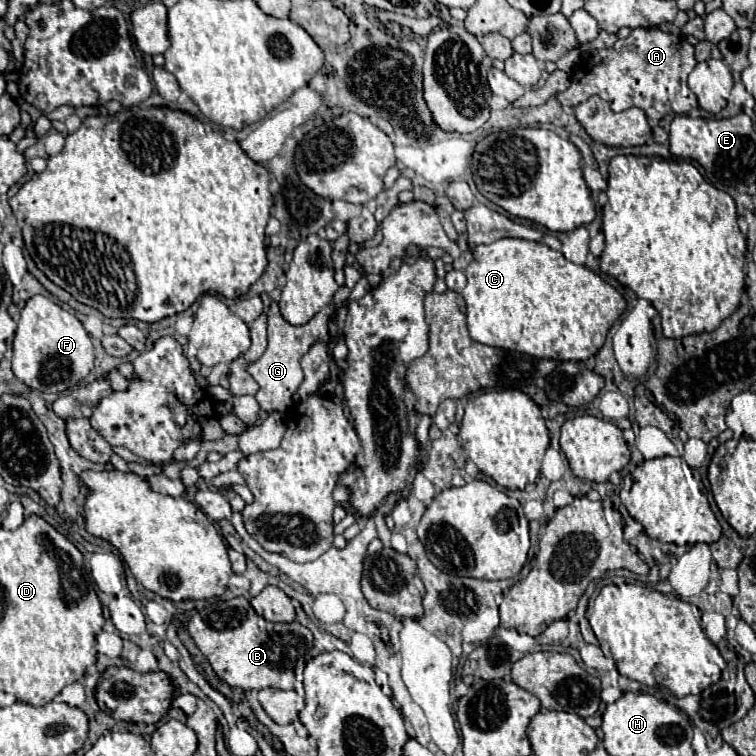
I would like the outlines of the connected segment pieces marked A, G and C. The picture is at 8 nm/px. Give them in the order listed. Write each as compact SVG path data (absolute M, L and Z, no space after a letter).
M634 28L630 36L618 38L612 48L594 50L572 74L570 86L556 94L564 108L576 108L580 102L598 94L614 112L632 106L642 108L652 124L666 114L690 114L698 108L696 94L688 88L688 74L694 70L694 46L682 36L662 32L658 28Z
M276 302L270 304L270 310L268 310L268 348L256 362L252 362L246 368L248 374L260 386L256 392L256 400L258 400L262 410L284 412L288 406L292 406L292 402L294 402L292 398L304 380L304 372L300 368L300 358L306 354L306 350L310 350L310 346L314 346L314 342L328 340L328 322L330 322L328 312L320 310L308 324L292 326L282 318L278 304Z
M500 238L472 250L474 260L466 268L468 284L462 290L470 338L494 348L516 350L534 358L588 360L606 340L610 326L626 310L626 300L586 266L578 266L542 242L522 238Z

